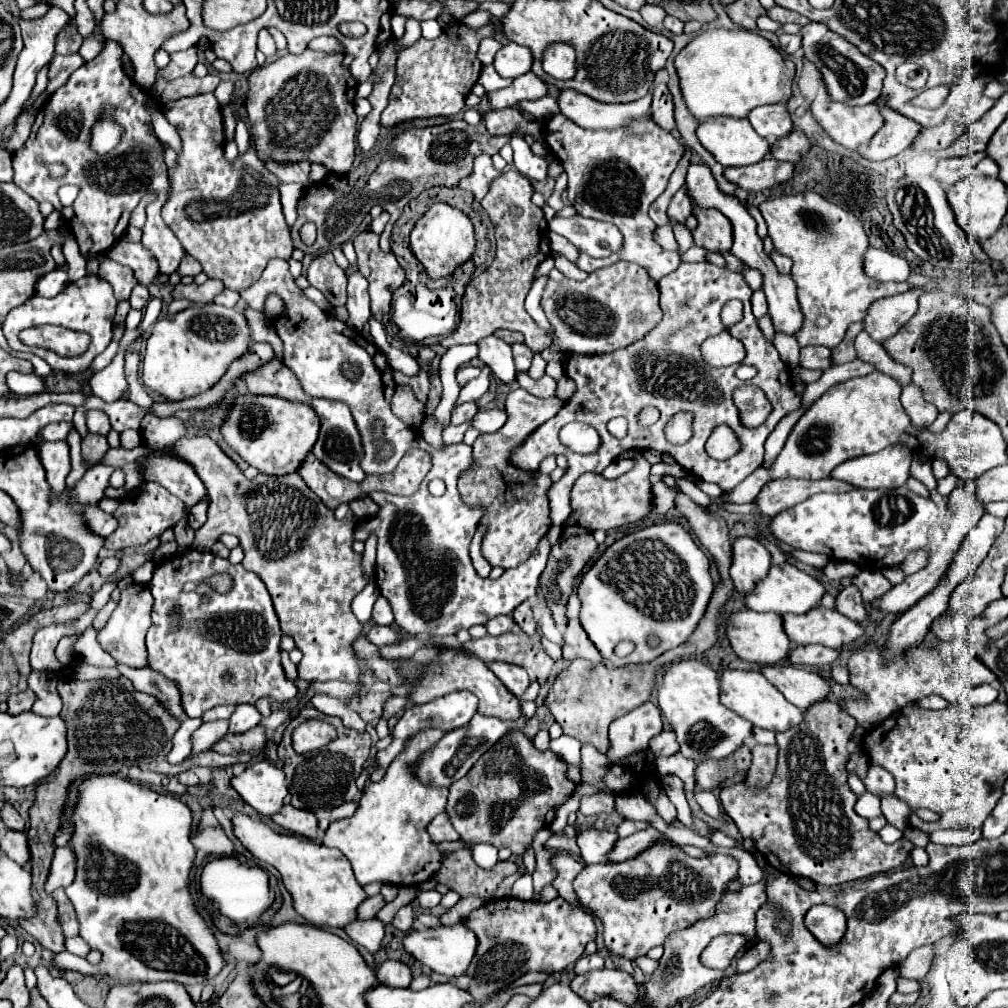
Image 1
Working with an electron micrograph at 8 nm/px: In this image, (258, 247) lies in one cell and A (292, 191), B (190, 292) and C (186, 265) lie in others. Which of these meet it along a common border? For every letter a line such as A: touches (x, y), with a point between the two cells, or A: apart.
A: touches (281, 206)
B: touches (218, 280)
C: touches (196, 260)

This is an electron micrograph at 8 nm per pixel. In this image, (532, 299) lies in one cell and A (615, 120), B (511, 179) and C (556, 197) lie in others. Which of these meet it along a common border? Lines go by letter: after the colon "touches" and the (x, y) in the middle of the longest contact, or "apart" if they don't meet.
A: apart
B: touches (531, 316)
C: apart

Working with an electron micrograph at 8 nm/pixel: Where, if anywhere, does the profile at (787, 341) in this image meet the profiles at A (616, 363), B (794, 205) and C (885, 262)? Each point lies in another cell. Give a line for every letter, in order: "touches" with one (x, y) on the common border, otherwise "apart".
A: touches (780, 356)
B: touches (797, 342)
C: apart

